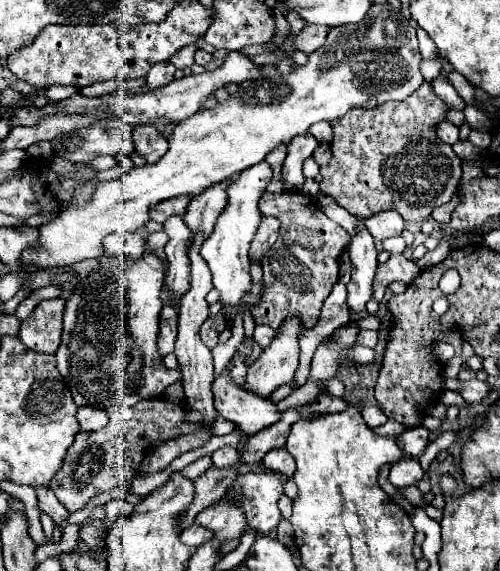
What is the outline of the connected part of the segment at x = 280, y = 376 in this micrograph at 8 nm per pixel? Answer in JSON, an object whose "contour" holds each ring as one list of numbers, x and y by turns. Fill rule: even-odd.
{"contour":[[290,315,272,343,260,353,260,357,248,369,246,387,262,397,268,397,276,387,294,381,294,373,300,359,298,335,304,331,300,315]]}

